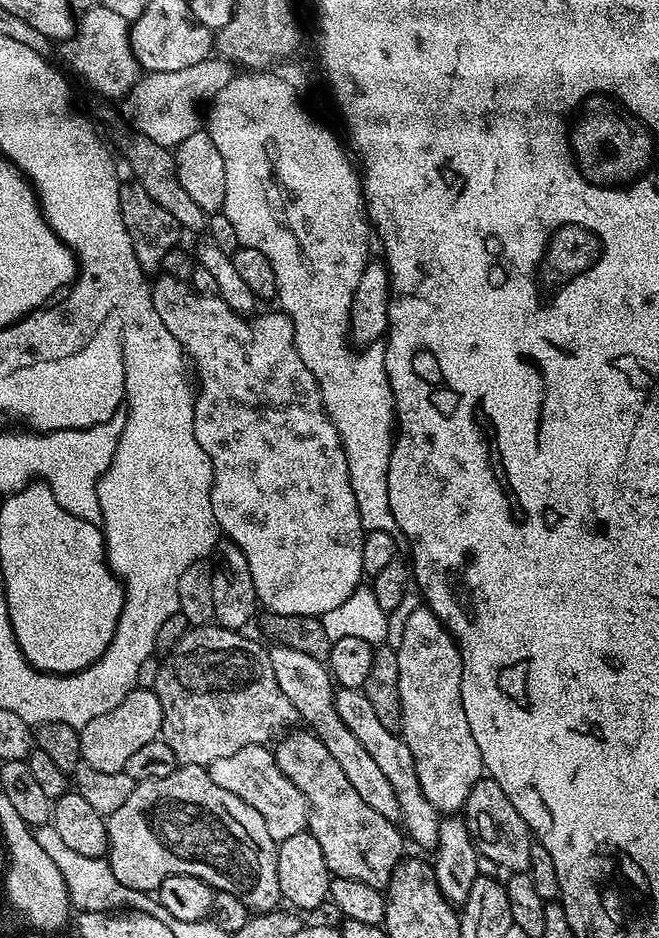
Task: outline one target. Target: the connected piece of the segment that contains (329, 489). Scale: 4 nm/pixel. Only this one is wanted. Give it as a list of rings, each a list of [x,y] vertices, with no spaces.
[[[160,274],[155,277],[155,284],[153,286],[153,293],[157,297],[163,306],[165,311],[165,324],[166,330],[170,330],[170,334],[174,339],[181,345],[184,352],[189,357],[193,356],[196,359],[196,368],[200,371],[200,390],[198,386],[198,395],[195,397],[196,406],[196,437],[198,442],[202,442],[202,446],[207,450],[208,457],[212,460],[212,504],[216,507],[216,522],[220,525],[223,535],[227,537],[231,543],[239,546],[244,552],[246,562],[250,566],[250,574],[254,578],[254,590],[256,591],[256,599],[261,605],[265,604],[265,609],[268,612],[276,612],[280,616],[315,616],[317,618],[327,617],[327,612],[335,613],[337,610],[343,609],[345,605],[351,601],[351,598],[356,589],[361,587],[362,581],[360,580],[363,576],[366,576],[366,569],[364,566],[364,541],[366,539],[366,529],[360,518],[359,504],[355,498],[355,490],[352,485],[352,479],[350,478],[350,470],[348,469],[348,455],[344,453],[344,442],[342,434],[336,428],[336,424],[330,417],[328,417],[328,411],[324,409],[324,399],[320,393],[320,383],[314,378],[314,374],[306,366],[306,362],[302,362],[302,354],[298,354],[298,346],[296,345],[296,331],[292,325],[292,319],[283,312],[283,310],[275,310],[276,312],[264,312],[261,311],[259,314],[253,315],[249,318],[247,315],[238,313],[229,306],[220,295],[207,296],[201,292],[196,292],[192,288],[191,283],[187,280],[179,280],[173,276],[167,274]]]

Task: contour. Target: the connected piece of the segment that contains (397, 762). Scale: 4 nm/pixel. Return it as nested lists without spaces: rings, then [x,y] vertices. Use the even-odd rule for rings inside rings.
[[[340,688],[337,691],[337,708],[348,728],[366,746],[366,750],[370,750],[374,762],[382,766],[382,774],[390,778],[390,786],[394,786],[396,797],[400,800],[402,828],[410,837],[411,843],[413,840],[420,848],[435,849],[438,842],[438,826],[442,816],[420,788],[414,766],[414,754],[410,754],[410,746],[406,746],[406,742],[378,718],[377,710],[374,709],[367,693],[354,688]]]

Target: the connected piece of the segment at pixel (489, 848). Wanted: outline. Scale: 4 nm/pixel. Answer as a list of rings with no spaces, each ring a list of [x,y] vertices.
[[[481,778],[470,790],[466,805],[466,819],[474,826],[477,853],[494,862],[505,873],[528,872],[532,864],[534,837],[528,823],[514,810],[514,802],[506,798],[506,790],[490,778]]]

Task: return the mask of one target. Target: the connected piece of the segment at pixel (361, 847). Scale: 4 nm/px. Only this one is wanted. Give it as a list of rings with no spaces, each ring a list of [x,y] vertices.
[[[289,731],[289,736],[280,745],[275,745],[274,751],[276,765],[282,774],[286,774],[286,778],[290,778],[290,782],[294,782],[294,786],[298,786],[308,799],[307,831],[318,838],[318,846],[322,846],[333,877],[350,878],[354,882],[366,882],[366,886],[387,889],[405,855],[405,833],[393,821],[382,818],[378,810],[366,806],[362,794],[354,790],[350,778],[346,778],[342,766],[338,766],[334,754],[330,754],[330,750],[326,750],[311,731],[303,731]]]

